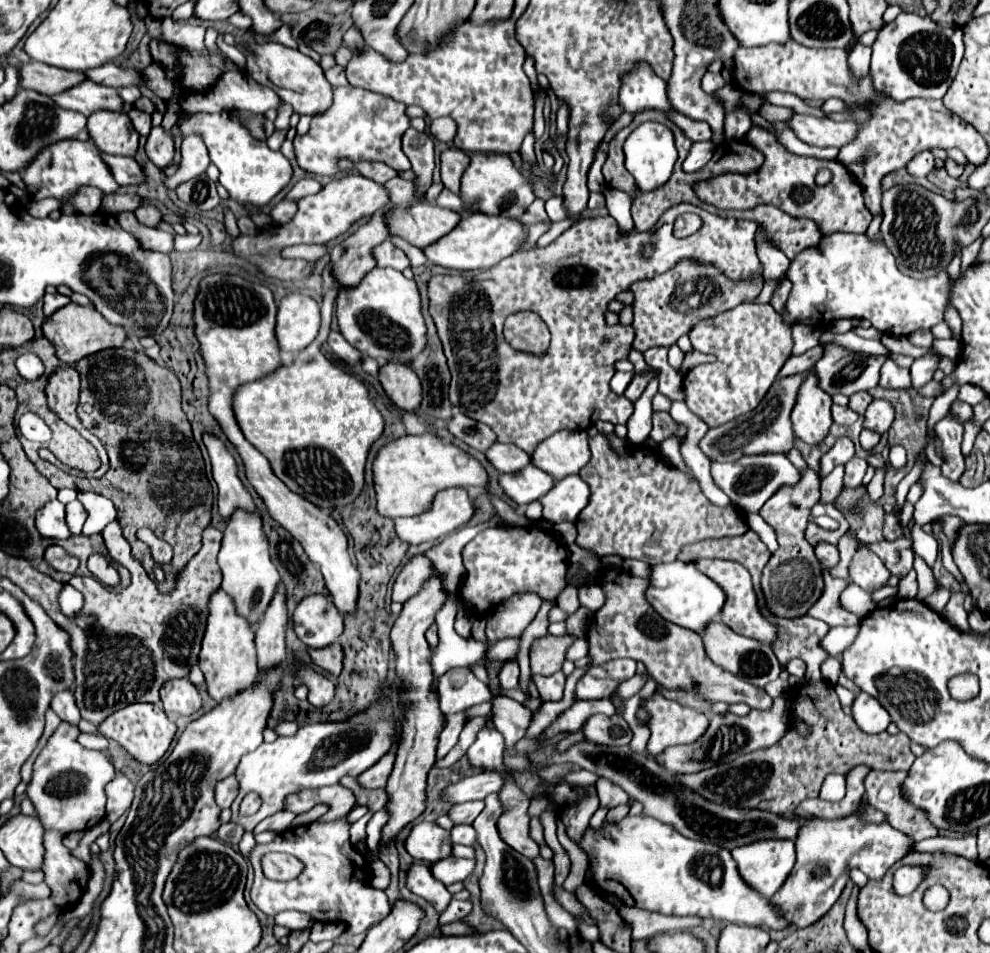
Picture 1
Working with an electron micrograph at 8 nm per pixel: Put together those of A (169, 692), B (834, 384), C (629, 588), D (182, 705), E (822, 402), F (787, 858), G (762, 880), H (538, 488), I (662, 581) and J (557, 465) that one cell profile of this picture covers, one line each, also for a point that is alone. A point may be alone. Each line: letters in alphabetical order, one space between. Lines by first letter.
A D
B
C
E
F G
H
I
J

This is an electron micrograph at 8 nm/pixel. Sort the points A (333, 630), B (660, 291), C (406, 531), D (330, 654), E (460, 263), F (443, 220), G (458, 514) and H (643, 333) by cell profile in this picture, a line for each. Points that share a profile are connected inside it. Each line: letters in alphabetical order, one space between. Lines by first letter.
A
B H
C G
D
E
F

